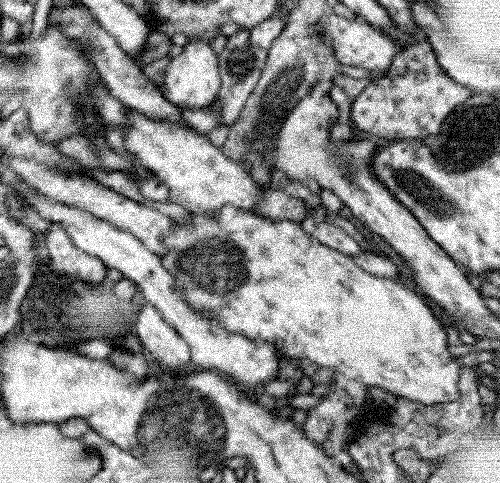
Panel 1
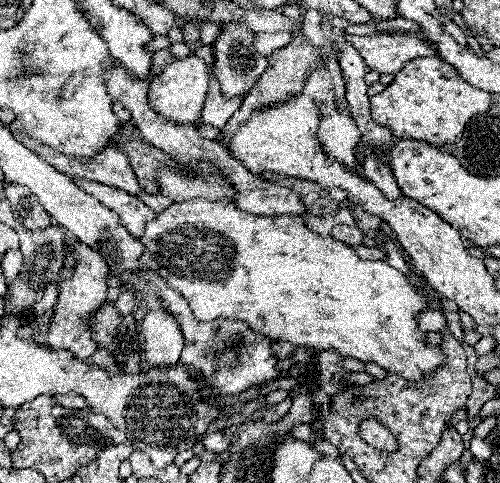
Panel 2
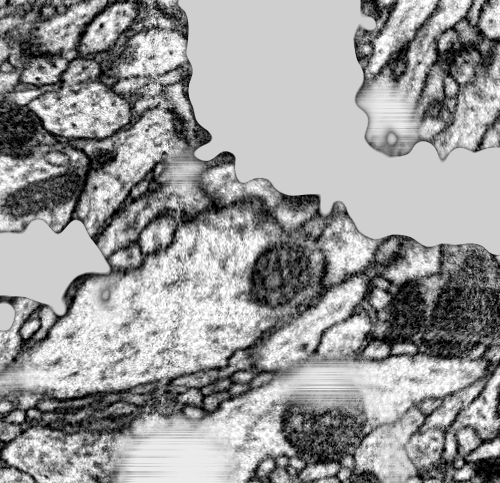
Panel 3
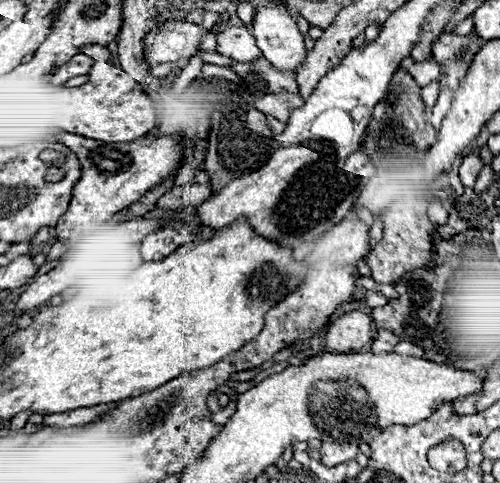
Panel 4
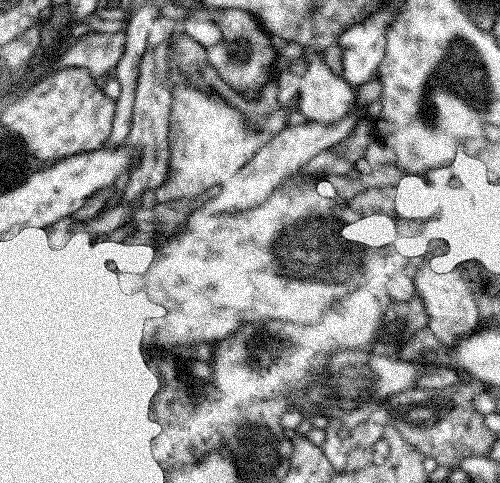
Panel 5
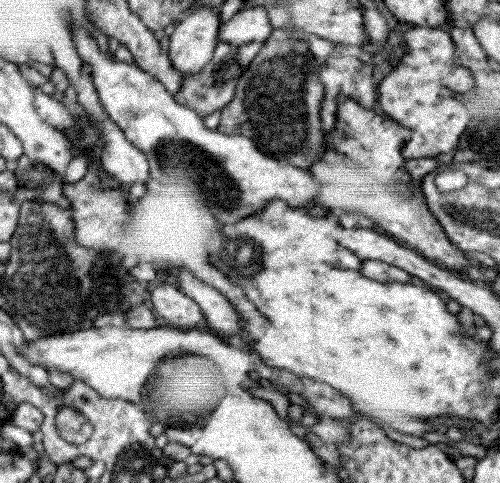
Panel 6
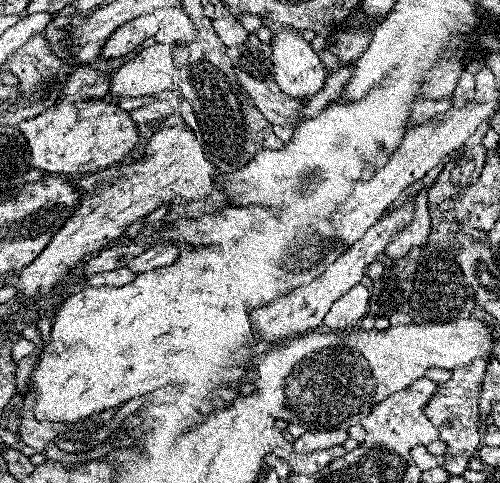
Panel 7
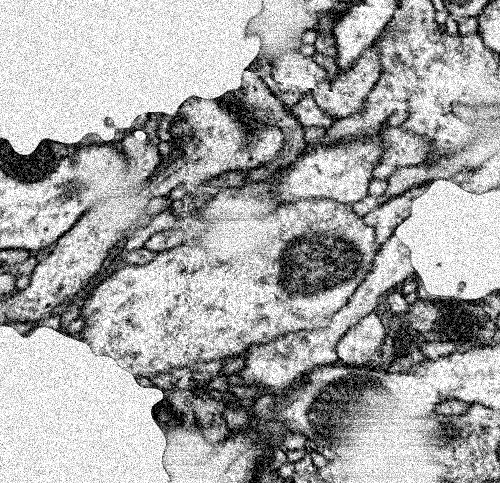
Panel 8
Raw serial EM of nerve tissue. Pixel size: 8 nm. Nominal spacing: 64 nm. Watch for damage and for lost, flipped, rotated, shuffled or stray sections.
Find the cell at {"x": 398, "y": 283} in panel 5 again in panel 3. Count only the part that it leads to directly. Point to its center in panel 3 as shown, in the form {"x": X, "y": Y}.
{"x": 379, "y": 299}

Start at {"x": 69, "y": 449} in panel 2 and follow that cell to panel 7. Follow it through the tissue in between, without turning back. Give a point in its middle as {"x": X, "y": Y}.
{"x": 454, "y": 411}

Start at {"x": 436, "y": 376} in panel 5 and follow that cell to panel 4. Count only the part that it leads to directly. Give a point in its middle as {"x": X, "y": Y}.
{"x": 467, "y": 406}

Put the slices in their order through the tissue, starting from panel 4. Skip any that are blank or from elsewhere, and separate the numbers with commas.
4, 6, 3, 7, 1, 8, 2, 5

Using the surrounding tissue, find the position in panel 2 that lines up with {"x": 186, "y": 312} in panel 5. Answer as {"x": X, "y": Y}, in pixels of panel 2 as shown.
{"x": 300, "y": 313}

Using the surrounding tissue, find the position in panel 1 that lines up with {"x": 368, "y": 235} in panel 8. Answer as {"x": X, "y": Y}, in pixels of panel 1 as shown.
{"x": 160, "y": 234}

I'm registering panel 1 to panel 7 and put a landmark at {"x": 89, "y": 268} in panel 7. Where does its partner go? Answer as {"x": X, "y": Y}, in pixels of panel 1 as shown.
{"x": 395, "y": 257}

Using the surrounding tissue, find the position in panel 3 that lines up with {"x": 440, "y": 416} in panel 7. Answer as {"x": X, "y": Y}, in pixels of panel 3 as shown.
{"x": 415, "y": 451}

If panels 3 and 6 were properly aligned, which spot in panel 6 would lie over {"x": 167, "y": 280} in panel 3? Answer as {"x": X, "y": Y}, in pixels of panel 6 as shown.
{"x": 324, "y": 285}

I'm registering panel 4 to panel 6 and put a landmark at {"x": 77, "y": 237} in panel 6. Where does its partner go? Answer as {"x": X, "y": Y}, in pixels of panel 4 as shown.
{"x": 438, "y": 269}

